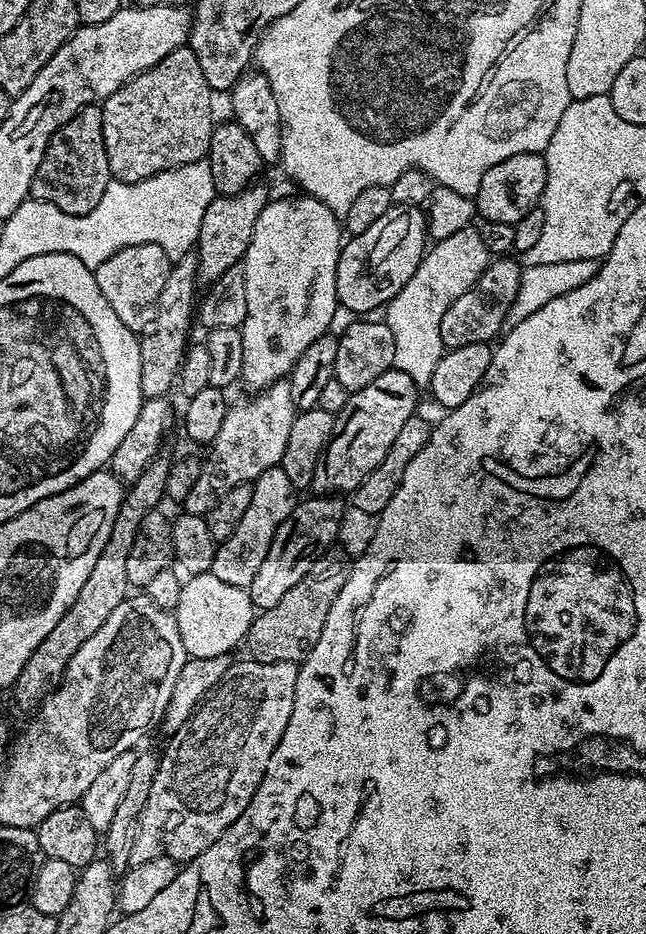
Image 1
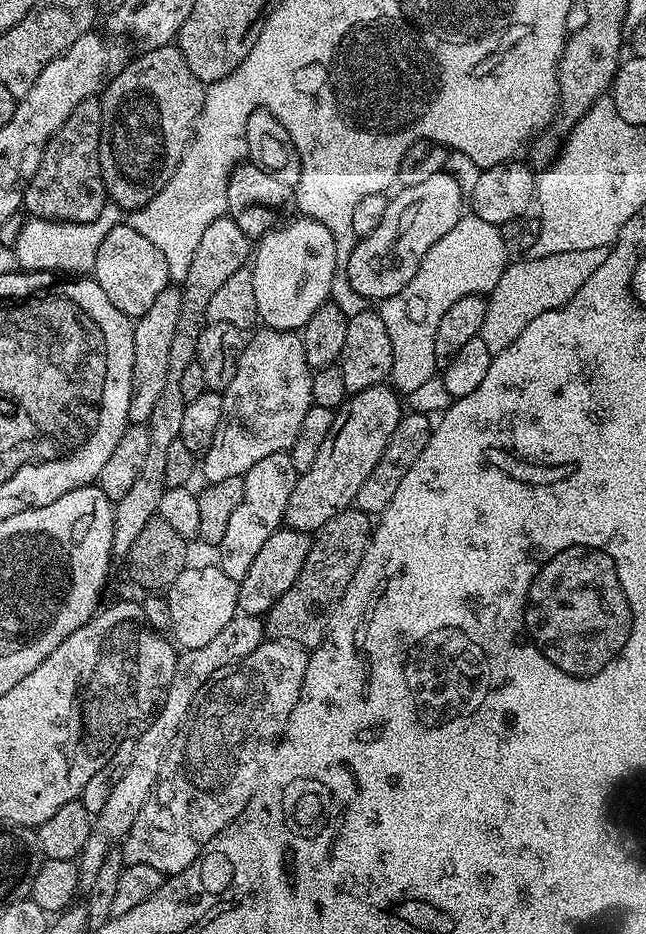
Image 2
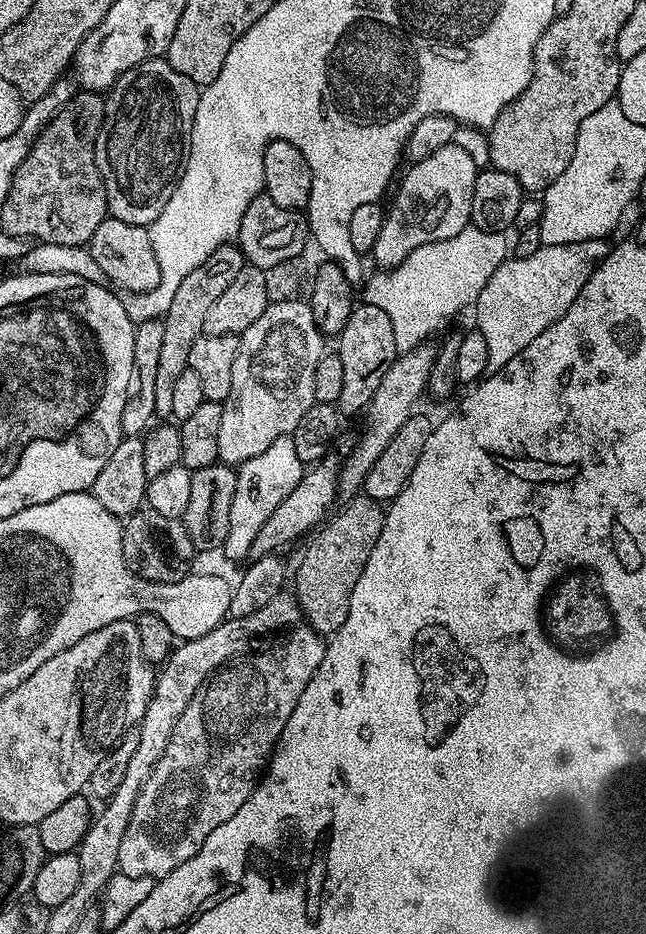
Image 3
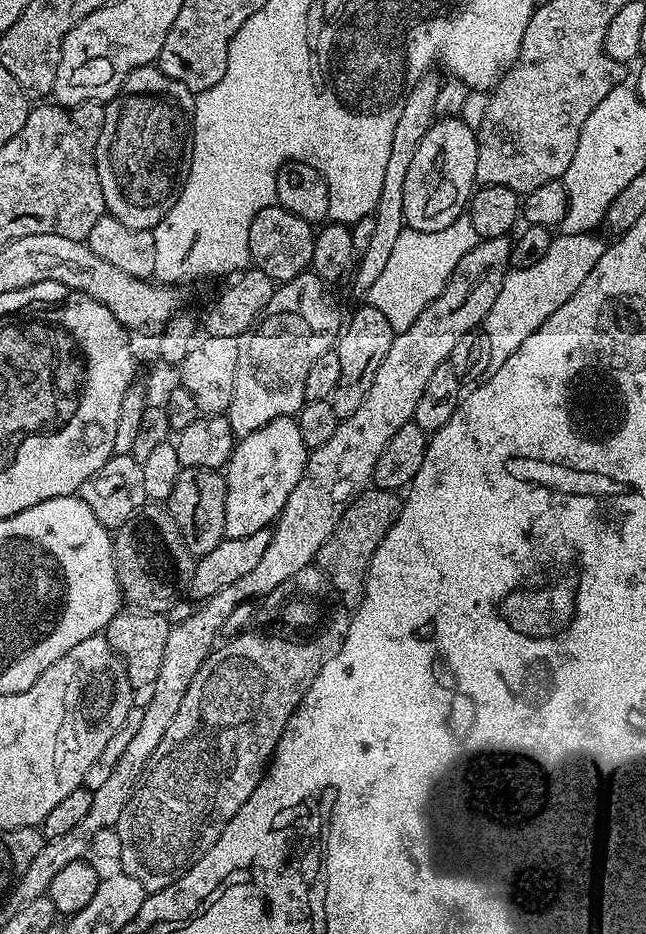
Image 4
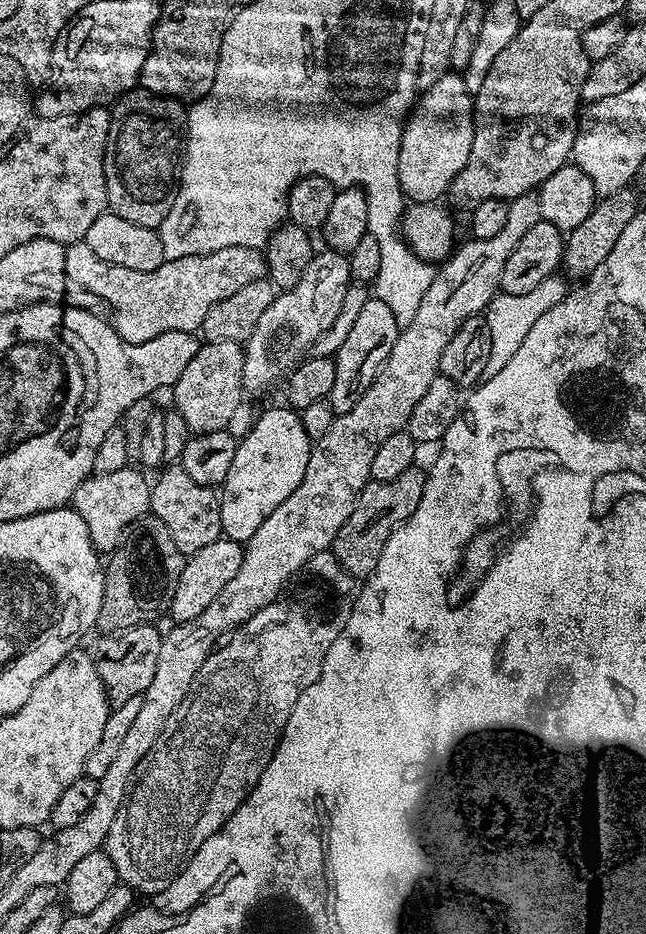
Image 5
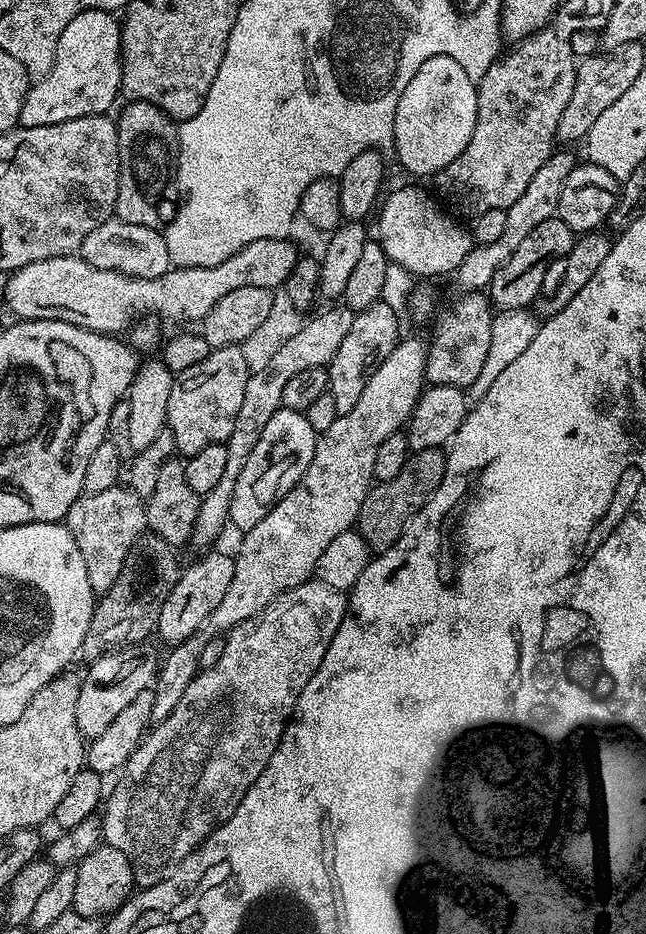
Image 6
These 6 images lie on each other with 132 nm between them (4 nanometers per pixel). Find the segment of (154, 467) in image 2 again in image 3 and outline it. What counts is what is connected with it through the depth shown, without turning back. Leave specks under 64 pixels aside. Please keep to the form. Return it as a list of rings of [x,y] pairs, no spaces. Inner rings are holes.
[[[235,243],[223,244],[202,266],[198,266],[182,281],[182,286],[174,290],[174,296],[166,300],[168,309],[162,313],[164,326],[162,328],[162,346],[158,357],[158,370],[154,374],[154,406],[156,416],[160,418],[171,417],[174,385],[176,379],[182,375],[182,370],[189,368],[188,359],[194,342],[204,335],[202,321],[206,319],[206,313],[210,311],[210,305],[226,291],[226,286],[234,282],[234,278],[245,266],[244,255]]]

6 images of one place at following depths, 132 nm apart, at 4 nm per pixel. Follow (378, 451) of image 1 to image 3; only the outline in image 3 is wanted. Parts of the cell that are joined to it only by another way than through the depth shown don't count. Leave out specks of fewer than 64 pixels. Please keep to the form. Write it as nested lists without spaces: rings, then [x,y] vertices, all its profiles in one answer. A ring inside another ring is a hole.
[[[329,454],[320,463],[311,465],[298,482],[298,486],[294,486],[294,490],[290,490],[290,494],[282,498],[282,503],[275,508],[274,514],[270,514],[270,522],[266,522],[262,530],[258,530],[254,546],[250,546],[248,555],[252,560],[279,553],[279,548],[284,548],[295,540],[303,541],[309,533],[325,523],[326,517],[333,511],[332,503],[335,502],[336,496],[338,497],[340,487],[338,460],[334,457],[335,455]]]

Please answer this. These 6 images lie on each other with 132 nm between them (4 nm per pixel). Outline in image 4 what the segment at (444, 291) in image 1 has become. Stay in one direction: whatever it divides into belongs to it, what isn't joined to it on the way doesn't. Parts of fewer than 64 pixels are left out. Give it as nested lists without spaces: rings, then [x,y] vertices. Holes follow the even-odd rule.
[[[466,218],[456,220],[441,232],[413,232],[405,230],[398,234],[398,243],[394,245],[394,254],[386,261],[382,274],[374,281],[374,286],[366,293],[367,307],[382,310],[386,322],[390,322],[393,333],[405,332],[414,326],[418,314],[430,306],[444,292],[446,282],[454,274],[454,266],[474,250],[478,237],[474,226]],[[424,256],[424,260],[420,260]],[[420,288],[428,296],[420,296]]]

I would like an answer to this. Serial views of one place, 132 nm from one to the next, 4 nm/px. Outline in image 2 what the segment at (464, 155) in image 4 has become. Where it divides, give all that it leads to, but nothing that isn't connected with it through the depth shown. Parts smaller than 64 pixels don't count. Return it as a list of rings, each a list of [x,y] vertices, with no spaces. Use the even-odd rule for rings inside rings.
[[[447,170],[426,178],[426,182],[418,182],[418,186],[400,188],[397,193],[389,199],[386,215],[374,234],[357,242],[346,261],[346,275],[353,293],[373,302],[397,296],[402,286],[414,278],[426,250],[438,238],[450,234],[466,212],[466,193]]]

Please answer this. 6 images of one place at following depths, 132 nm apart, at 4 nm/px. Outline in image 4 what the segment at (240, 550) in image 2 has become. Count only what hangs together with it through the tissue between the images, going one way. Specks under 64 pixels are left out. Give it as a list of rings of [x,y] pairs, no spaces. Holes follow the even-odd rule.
[[[283,416],[268,422],[248,436],[239,437],[236,449],[226,465],[226,526],[227,538],[246,538],[257,530],[275,525],[286,506],[286,498],[304,473],[309,448],[302,442],[295,419]]]

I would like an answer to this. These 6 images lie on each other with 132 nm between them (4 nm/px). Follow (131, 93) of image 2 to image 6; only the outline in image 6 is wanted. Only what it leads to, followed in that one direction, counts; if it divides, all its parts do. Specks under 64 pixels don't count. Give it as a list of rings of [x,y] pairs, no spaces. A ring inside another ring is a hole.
[[[132,100],[124,108],[124,113],[116,120],[118,146],[120,147],[120,177],[118,178],[118,198],[115,219],[125,220],[134,226],[150,226],[163,229],[174,217],[178,207],[176,187],[176,156],[180,153],[180,134],[172,117],[160,111],[145,100]]]

